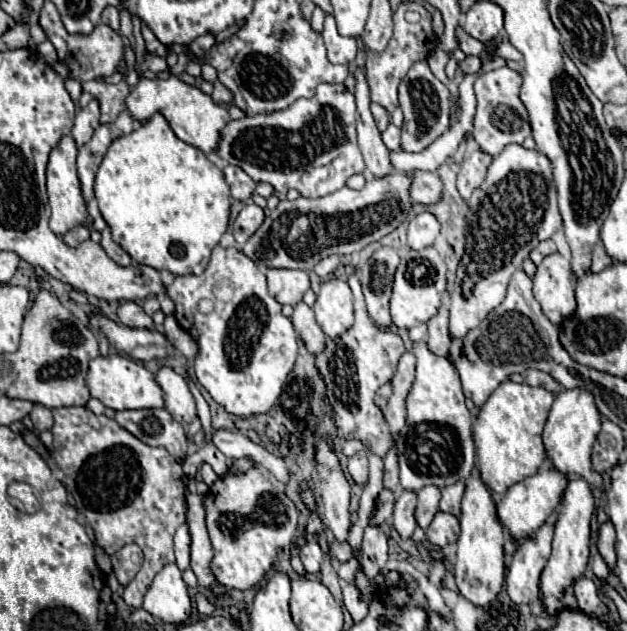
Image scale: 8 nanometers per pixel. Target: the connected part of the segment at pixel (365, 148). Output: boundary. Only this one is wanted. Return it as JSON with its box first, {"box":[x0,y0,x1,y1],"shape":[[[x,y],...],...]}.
{"box":[353,68,393,176],"shape":[[[355,68],[353,76],[355,76],[355,102],[357,102],[357,140],[361,154],[373,176],[391,174],[393,168],[389,164],[389,150],[383,144],[381,134],[369,110],[371,98],[369,98],[369,86],[363,68]]]}

